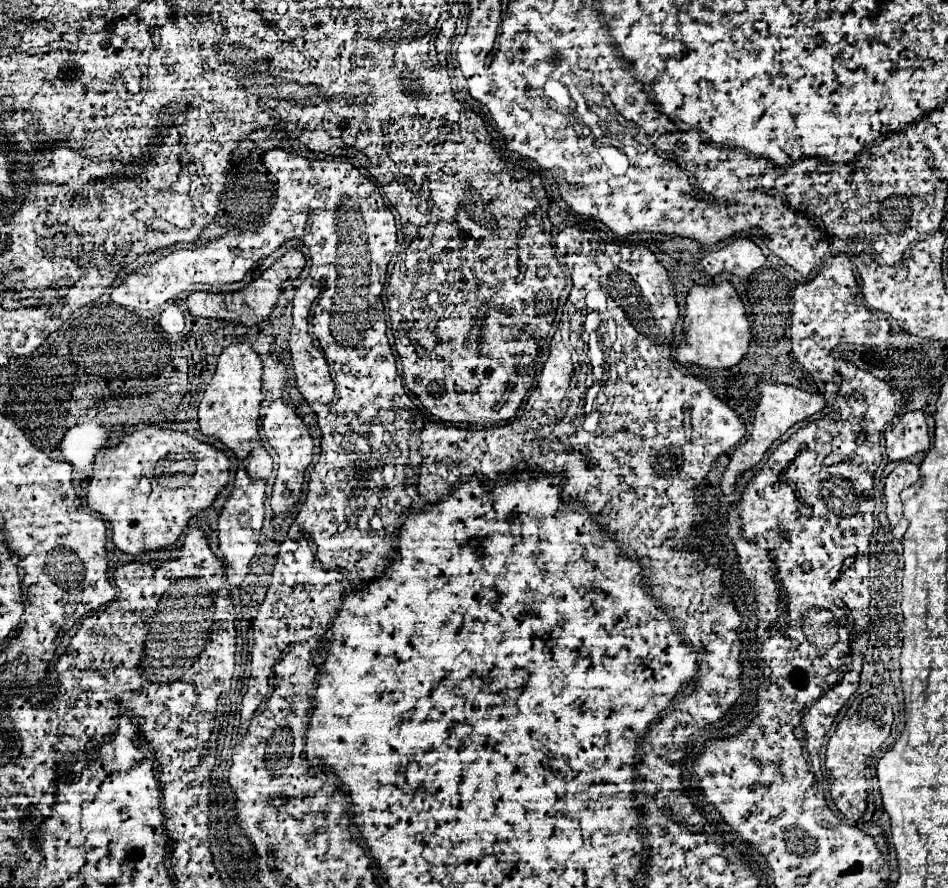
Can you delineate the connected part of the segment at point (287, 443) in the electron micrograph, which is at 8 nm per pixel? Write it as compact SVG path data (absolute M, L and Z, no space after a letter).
M275 400L267 408L267 416L263 420L263 430L265 430L269 446L277 454L277 480L275 480L273 496L271 496L271 510L273 510L273 514L283 514L283 512L289 512L301 498L305 470L309 468L311 458L313 458L313 440L309 436L307 426L303 424L303 420L289 406L285 406L283 400Z

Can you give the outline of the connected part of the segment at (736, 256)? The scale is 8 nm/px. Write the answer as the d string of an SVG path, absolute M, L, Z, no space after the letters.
M737 238L729 246L707 254L701 260L701 264L709 276L729 272L729 274L747 278L765 264L765 256L755 242L747 238Z

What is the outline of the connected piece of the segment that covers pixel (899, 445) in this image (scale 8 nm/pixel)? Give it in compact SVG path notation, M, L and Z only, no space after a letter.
M909 412L885 432L887 456L891 462L907 460L931 446L923 412Z

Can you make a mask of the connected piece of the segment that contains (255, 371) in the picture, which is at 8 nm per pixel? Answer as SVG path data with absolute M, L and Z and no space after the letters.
M231 344L221 352L215 376L199 404L201 432L205 436L219 438L229 450L235 452L239 460L247 458L255 450L255 444L259 446L259 408L263 400L261 376L261 358L251 348L251 344Z

